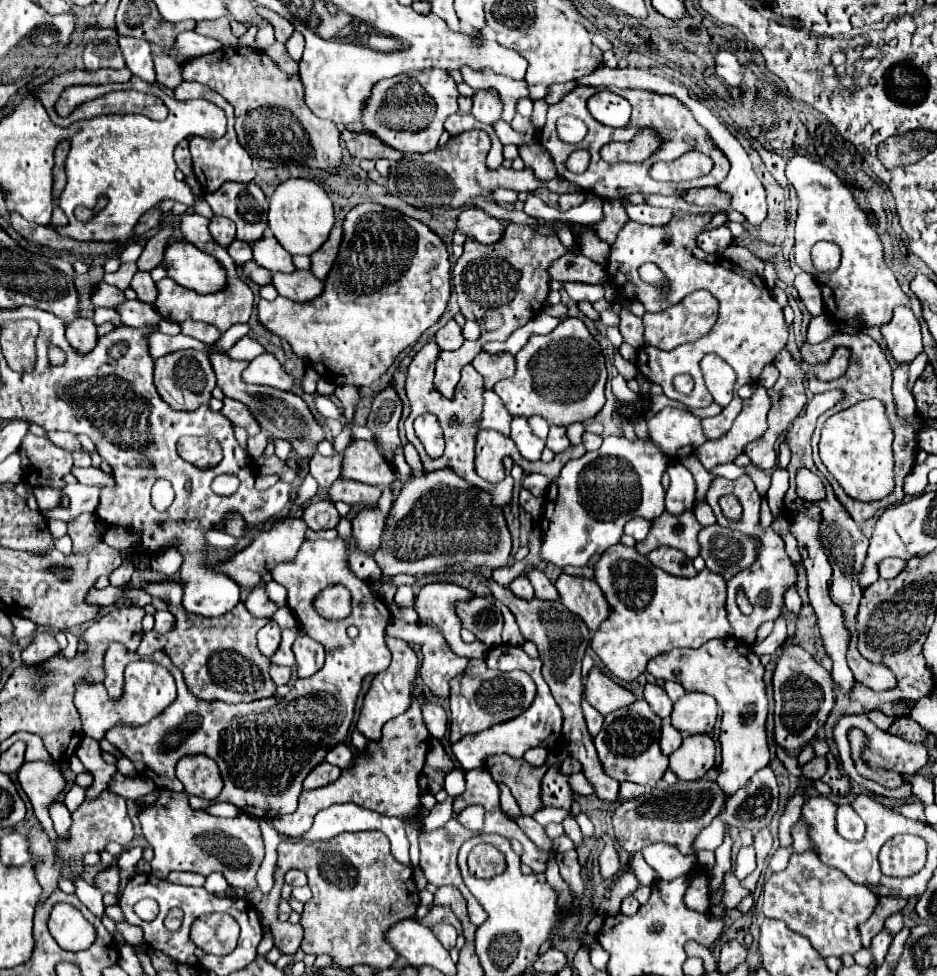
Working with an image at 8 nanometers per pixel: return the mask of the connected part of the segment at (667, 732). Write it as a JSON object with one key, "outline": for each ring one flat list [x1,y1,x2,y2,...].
{"outline":[[663,720,663,726,661,726,661,738,659,738,659,744,661,744,661,750,663,754,671,754,673,750,677,750,677,746,681,746,681,732,677,728,671,726,669,720]]}

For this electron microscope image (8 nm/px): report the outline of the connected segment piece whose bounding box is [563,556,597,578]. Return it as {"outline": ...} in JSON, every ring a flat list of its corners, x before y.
{"outline":[[589,558,589,562,581,567,566,566,563,571,567,574,575,574,575,576,587,576,587,578,593,578,593,564,597,562,597,558]]}

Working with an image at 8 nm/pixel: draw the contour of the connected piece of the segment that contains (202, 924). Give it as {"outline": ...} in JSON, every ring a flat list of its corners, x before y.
{"outline":[[212,913,197,918,190,931,195,945,207,954,223,956,235,949,240,928,235,918,222,913]]}

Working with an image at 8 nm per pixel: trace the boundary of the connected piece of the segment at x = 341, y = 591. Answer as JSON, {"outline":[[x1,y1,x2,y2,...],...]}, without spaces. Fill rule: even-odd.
{"outline":[[333,584,315,596,313,606,325,620,343,620,351,614,351,594,345,586]]}

